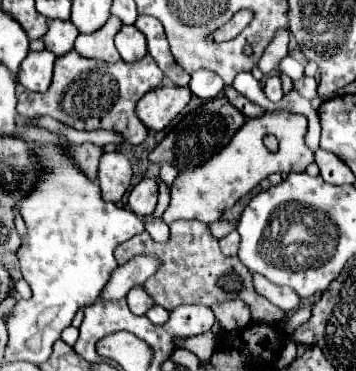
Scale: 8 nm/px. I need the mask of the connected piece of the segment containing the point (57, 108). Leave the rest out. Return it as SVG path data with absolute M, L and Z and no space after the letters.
M75 50L55 60L55 74L45 94L23 92L17 104L17 112L25 118L51 116L77 130L99 130L113 128L121 132L129 144L141 144L147 138L147 128L135 116L137 100L149 90L161 86L163 72L157 62L147 54L137 62L115 62L107 64L101 60L89 60L79 56Z

